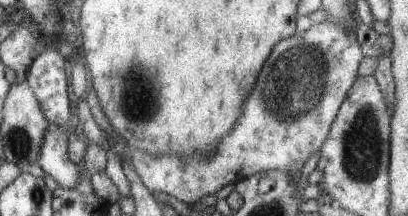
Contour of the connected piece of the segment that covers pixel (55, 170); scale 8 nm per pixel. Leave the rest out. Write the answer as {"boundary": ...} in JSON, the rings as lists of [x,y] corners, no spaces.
{"boundary":[[[49,123],[37,163],[58,186],[73,190],[78,185],[81,174],[78,166],[70,159],[67,148],[69,143],[67,128]]]}

